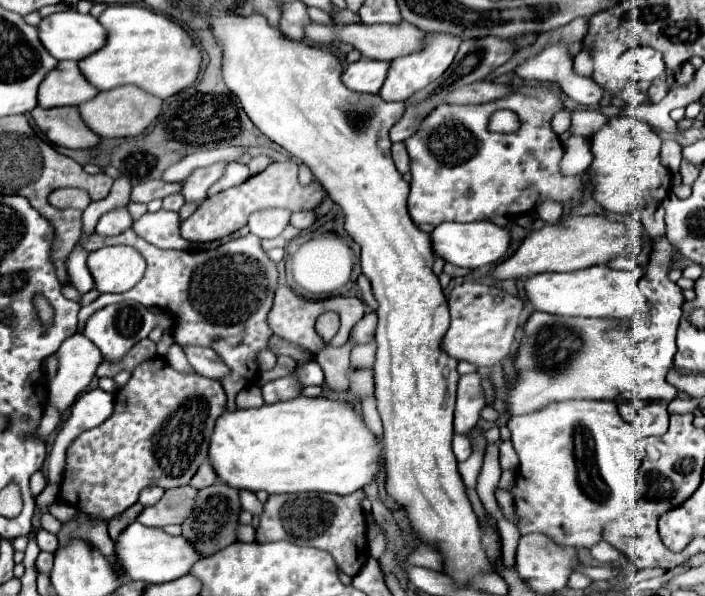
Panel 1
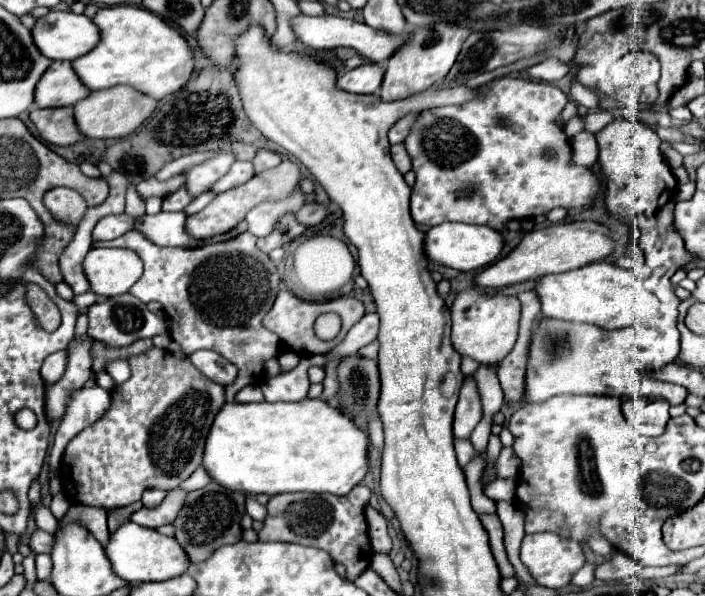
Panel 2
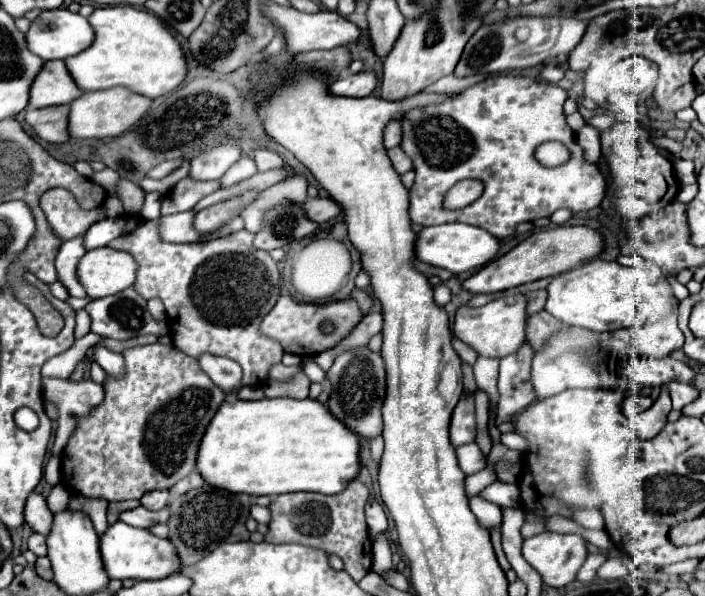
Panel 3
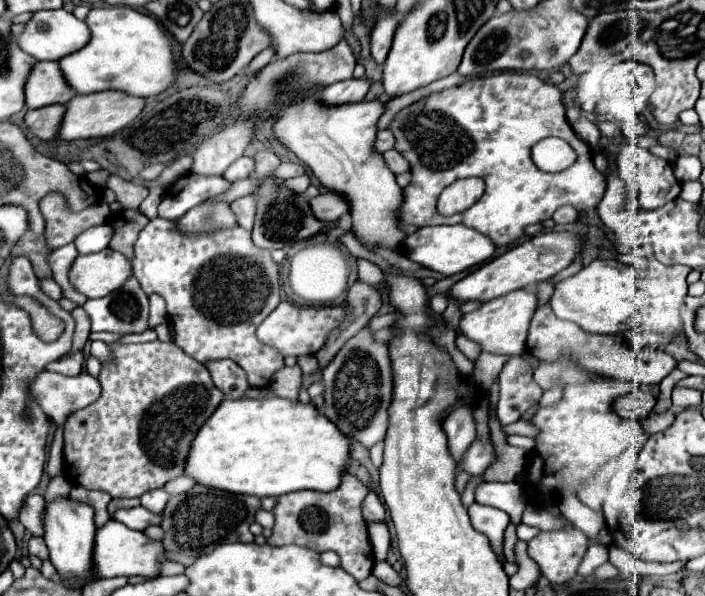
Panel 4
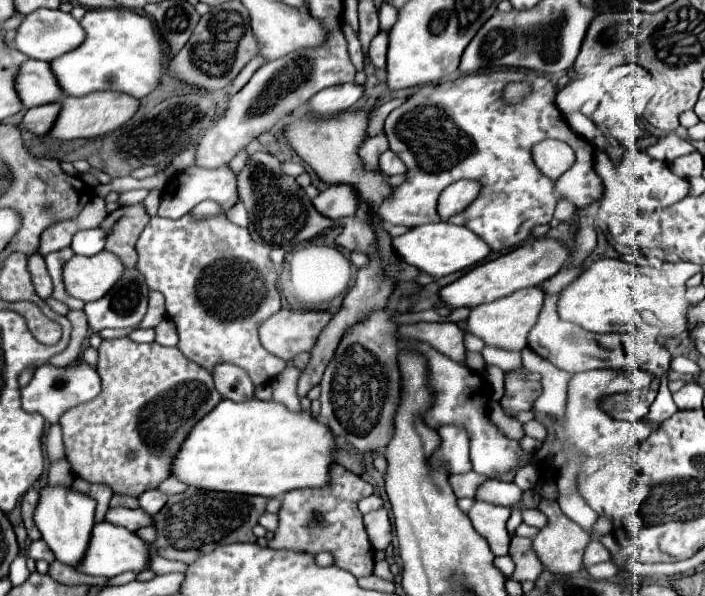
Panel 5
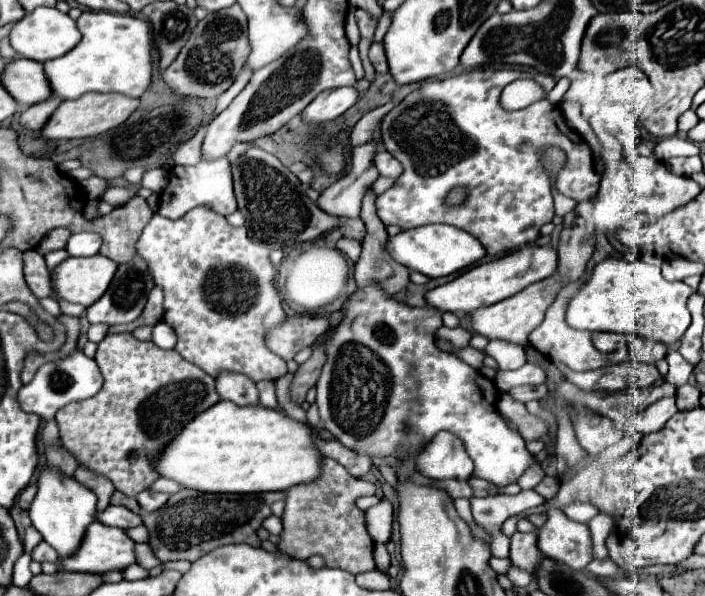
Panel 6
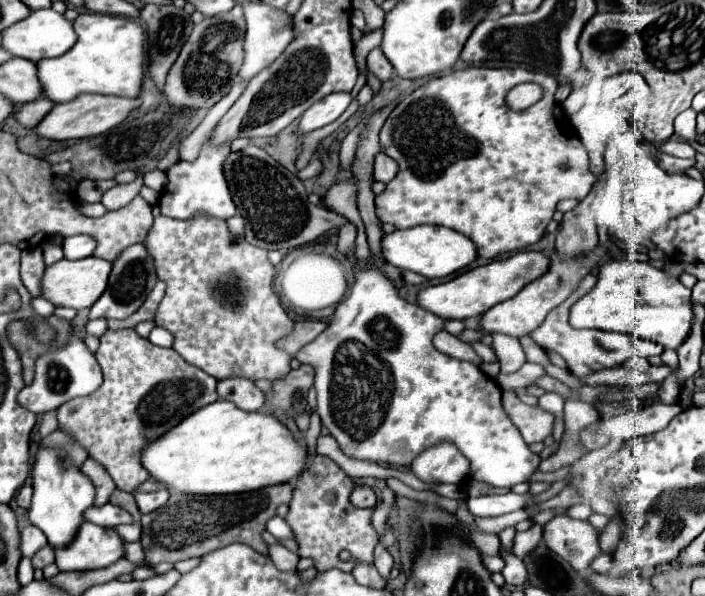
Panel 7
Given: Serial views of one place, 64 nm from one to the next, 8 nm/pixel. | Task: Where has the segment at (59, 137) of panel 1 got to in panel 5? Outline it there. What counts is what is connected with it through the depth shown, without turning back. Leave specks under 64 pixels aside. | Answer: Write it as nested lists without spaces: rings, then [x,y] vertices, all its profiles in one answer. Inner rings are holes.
[[[54,102],[54,104],[44,104],[44,106],[36,106],[36,108],[30,108],[24,116],[24,128],[28,128],[30,132],[34,132],[36,136],[46,136],[58,114],[60,114],[60,108],[62,108],[62,102]]]

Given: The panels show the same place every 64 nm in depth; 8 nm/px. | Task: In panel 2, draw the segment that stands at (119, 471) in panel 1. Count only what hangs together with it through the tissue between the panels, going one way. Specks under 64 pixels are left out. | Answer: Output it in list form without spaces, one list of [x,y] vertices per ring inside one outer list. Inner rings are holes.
[[[150,348],[148,352],[128,360],[132,376],[116,386],[112,392],[110,410],[92,426],[82,430],[76,438],[70,440],[64,452],[60,480],[64,494],[78,504],[98,506],[104,510],[128,506],[140,500],[142,492],[148,488],[172,490],[180,482],[190,478],[190,474],[202,466],[204,444],[210,432],[210,426],[224,406],[224,388],[208,380],[200,370],[196,370],[188,358],[178,360],[164,348]]]

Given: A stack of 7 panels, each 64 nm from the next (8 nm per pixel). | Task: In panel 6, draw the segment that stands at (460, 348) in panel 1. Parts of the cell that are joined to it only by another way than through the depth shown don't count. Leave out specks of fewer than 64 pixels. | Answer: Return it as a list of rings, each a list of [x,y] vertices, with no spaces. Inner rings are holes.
[[[554,274],[546,280],[540,280],[536,284],[530,284],[528,288],[520,290],[512,298],[506,298],[498,304],[490,304],[490,306],[484,306],[484,308],[478,308],[476,312],[472,312],[472,328],[476,334],[486,336],[488,340],[504,340],[504,342],[524,346],[528,342],[530,332],[544,320],[544,312],[554,302],[560,288],[562,288],[562,284],[558,280],[558,274]]]

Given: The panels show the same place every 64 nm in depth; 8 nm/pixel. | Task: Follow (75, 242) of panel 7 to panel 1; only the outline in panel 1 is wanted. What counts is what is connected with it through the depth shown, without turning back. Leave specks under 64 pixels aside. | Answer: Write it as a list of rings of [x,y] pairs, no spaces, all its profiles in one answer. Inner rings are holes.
[[[116,208],[116,210],[102,214],[102,218],[98,220],[96,232],[102,236],[116,236],[128,230],[130,226],[132,226],[132,218],[128,214],[128,208]]]

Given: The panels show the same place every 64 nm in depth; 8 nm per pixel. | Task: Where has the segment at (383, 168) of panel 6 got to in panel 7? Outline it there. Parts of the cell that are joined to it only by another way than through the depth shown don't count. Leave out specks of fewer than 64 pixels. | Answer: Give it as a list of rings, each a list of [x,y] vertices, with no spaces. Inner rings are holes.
[[[380,152],[374,160],[374,180],[380,180],[380,182],[390,182],[398,172],[398,164],[386,156],[384,152]]]

